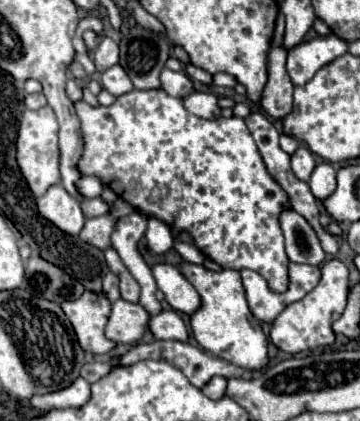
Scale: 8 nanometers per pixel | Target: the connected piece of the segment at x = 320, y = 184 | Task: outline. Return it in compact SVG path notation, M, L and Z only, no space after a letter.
M320 163L314 169L308 185L312 189L312 195L318 201L324 201L324 199L328 199L334 193L334 187L336 187L336 171L328 163Z

